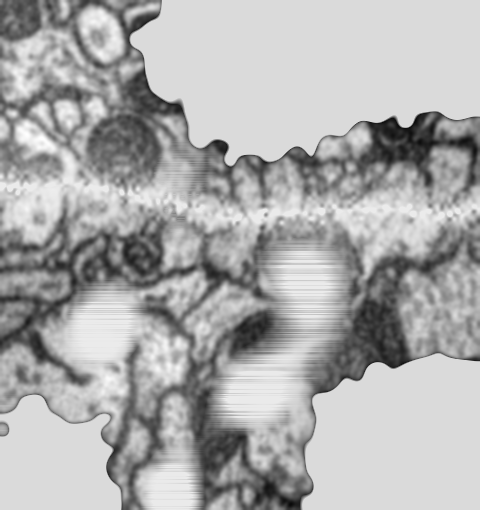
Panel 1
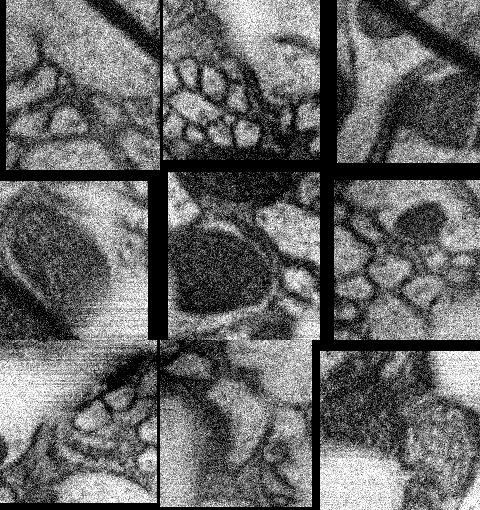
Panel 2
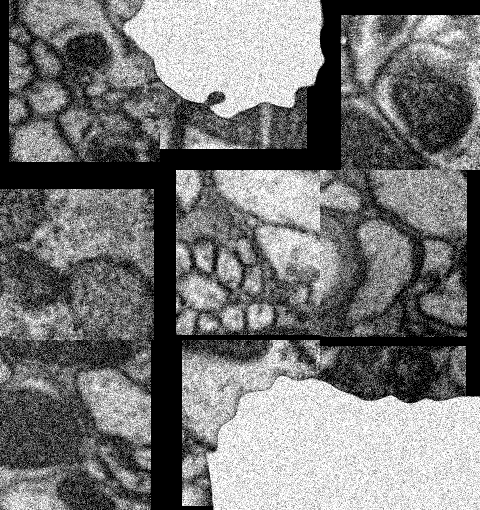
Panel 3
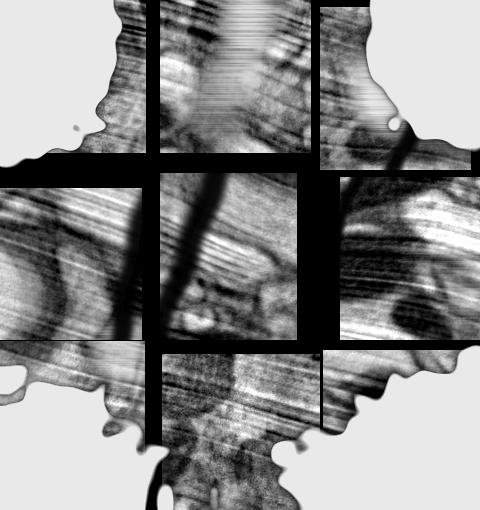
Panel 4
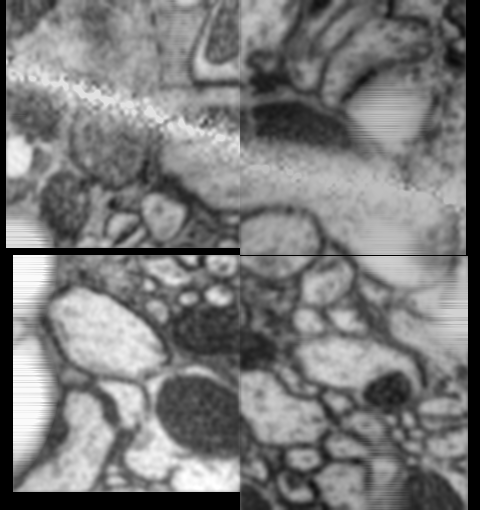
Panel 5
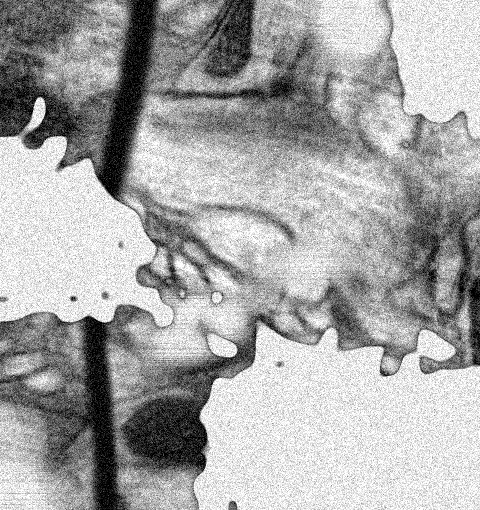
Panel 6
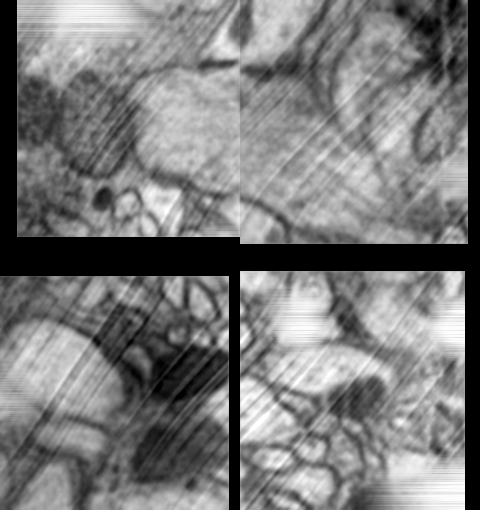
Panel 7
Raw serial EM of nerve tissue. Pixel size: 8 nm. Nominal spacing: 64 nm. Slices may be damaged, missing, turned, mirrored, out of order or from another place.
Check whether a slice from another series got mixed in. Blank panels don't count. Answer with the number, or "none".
1

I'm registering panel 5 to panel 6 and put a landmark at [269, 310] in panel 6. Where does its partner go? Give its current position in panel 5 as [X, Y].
[280, 305]

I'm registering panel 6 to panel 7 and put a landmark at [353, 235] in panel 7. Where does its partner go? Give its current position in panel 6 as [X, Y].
[354, 250]

